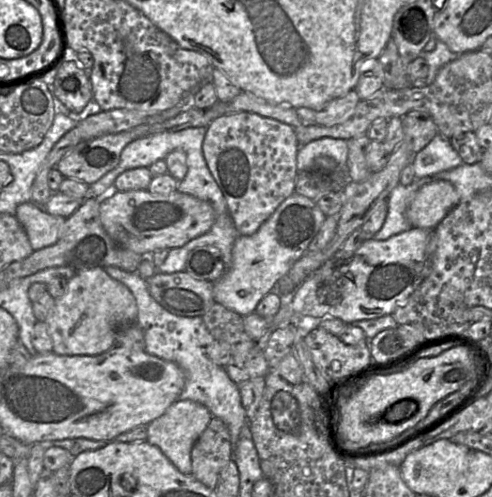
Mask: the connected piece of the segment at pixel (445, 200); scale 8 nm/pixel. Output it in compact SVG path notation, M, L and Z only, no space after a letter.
M439 180L416 192L405 216L412 227L432 231L459 202L455 187L448 181Z

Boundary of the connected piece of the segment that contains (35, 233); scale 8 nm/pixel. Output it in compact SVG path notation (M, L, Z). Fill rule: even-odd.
M33 201L20 204L15 217L24 228L34 251L55 244L63 233L64 217L49 214Z

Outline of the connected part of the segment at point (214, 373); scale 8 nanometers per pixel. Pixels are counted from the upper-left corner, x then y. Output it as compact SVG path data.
M113 266L105 267L103 269L112 278L125 284L134 295L138 309L136 324L139 325L144 332L145 351L161 359L174 362L183 370L185 375L185 385L178 399L199 402L206 406L214 417L221 419L229 430L233 454L233 449L239 439L241 428L247 422L247 415L241 402L238 384L229 377L224 367L216 365L206 355L207 348L215 339L208 331L202 316L178 316L163 308L151 296L148 291L146 280L141 278L137 272L127 272Z

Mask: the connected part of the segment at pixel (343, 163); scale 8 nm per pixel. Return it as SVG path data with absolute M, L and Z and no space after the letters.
M322 137L301 146L296 156L296 167L299 172L312 171L314 160L319 157L330 157L337 163L337 170L343 178L348 179L348 141L345 139Z

